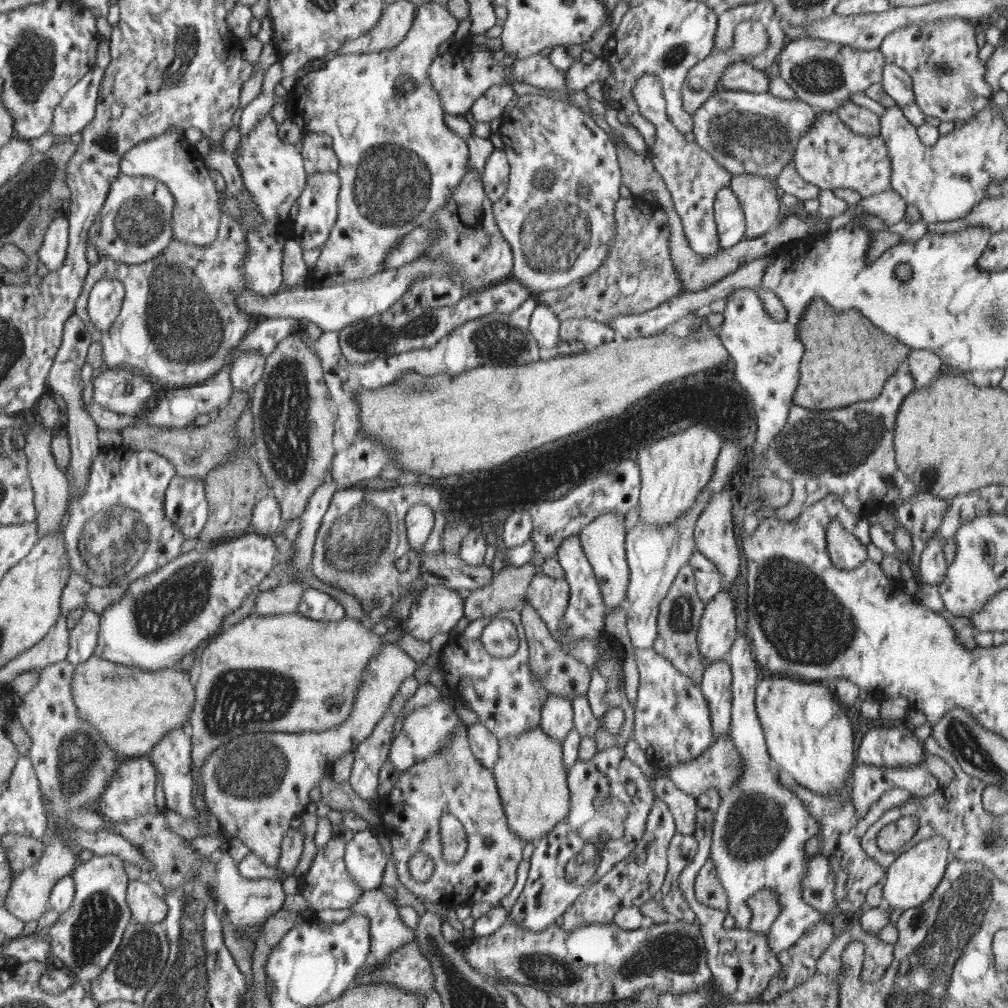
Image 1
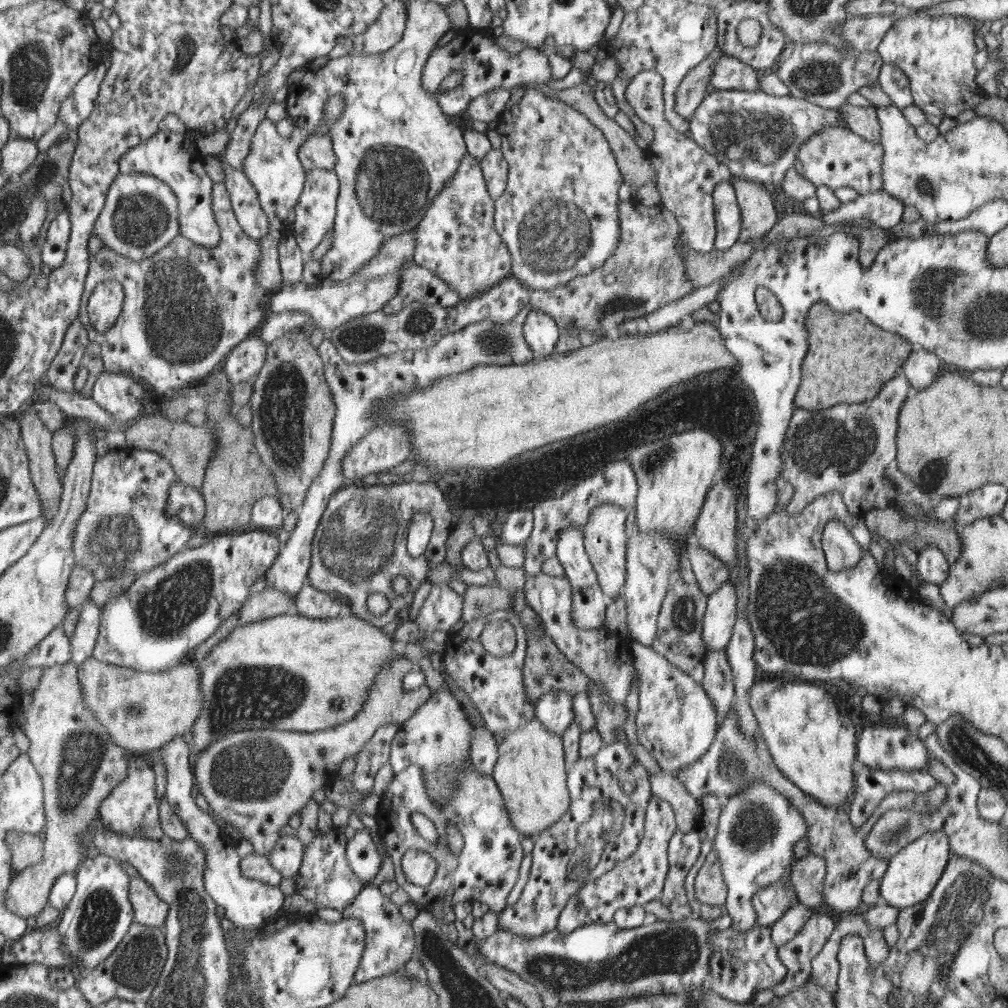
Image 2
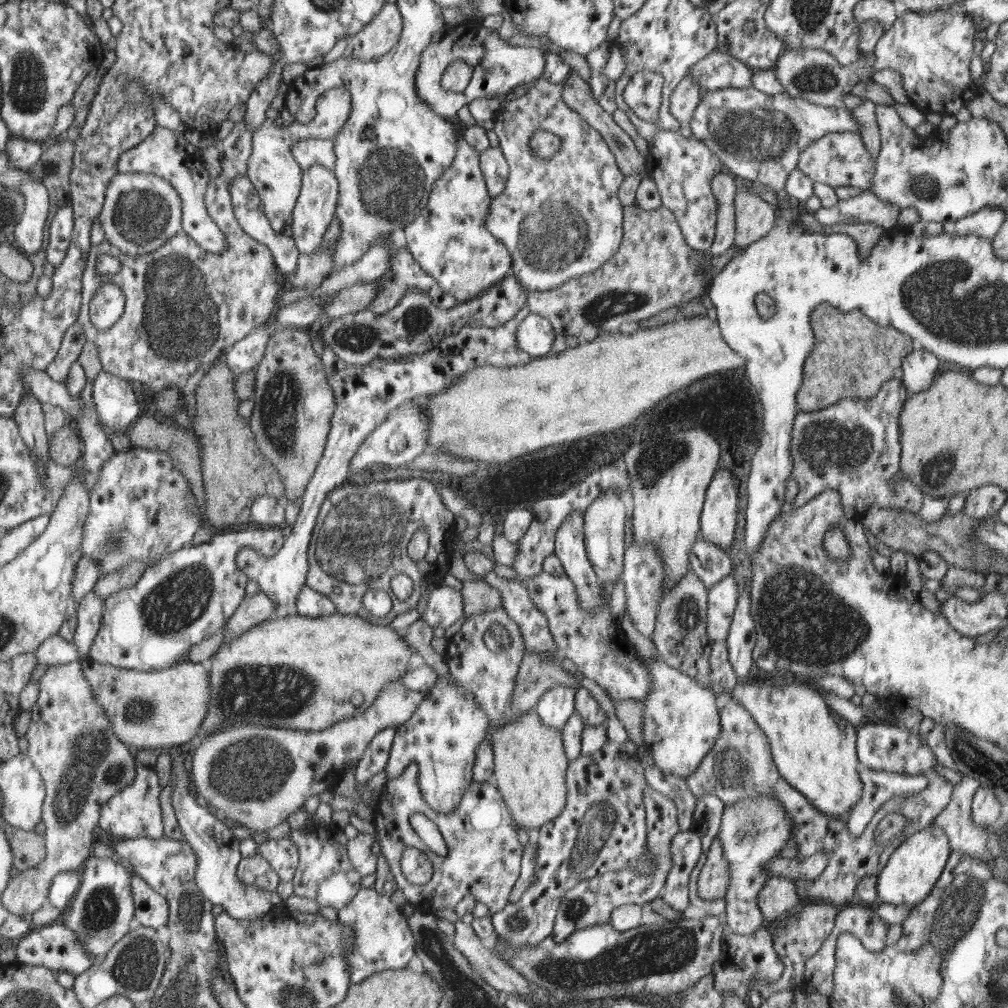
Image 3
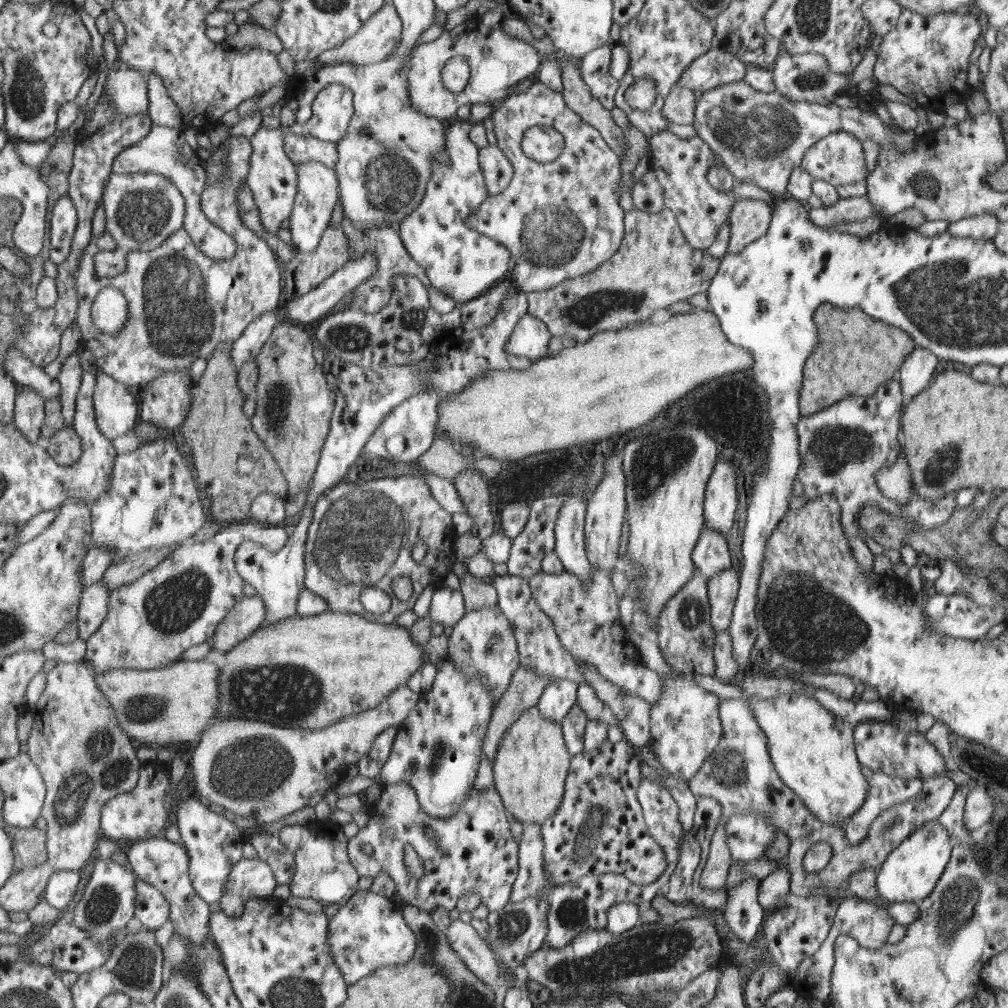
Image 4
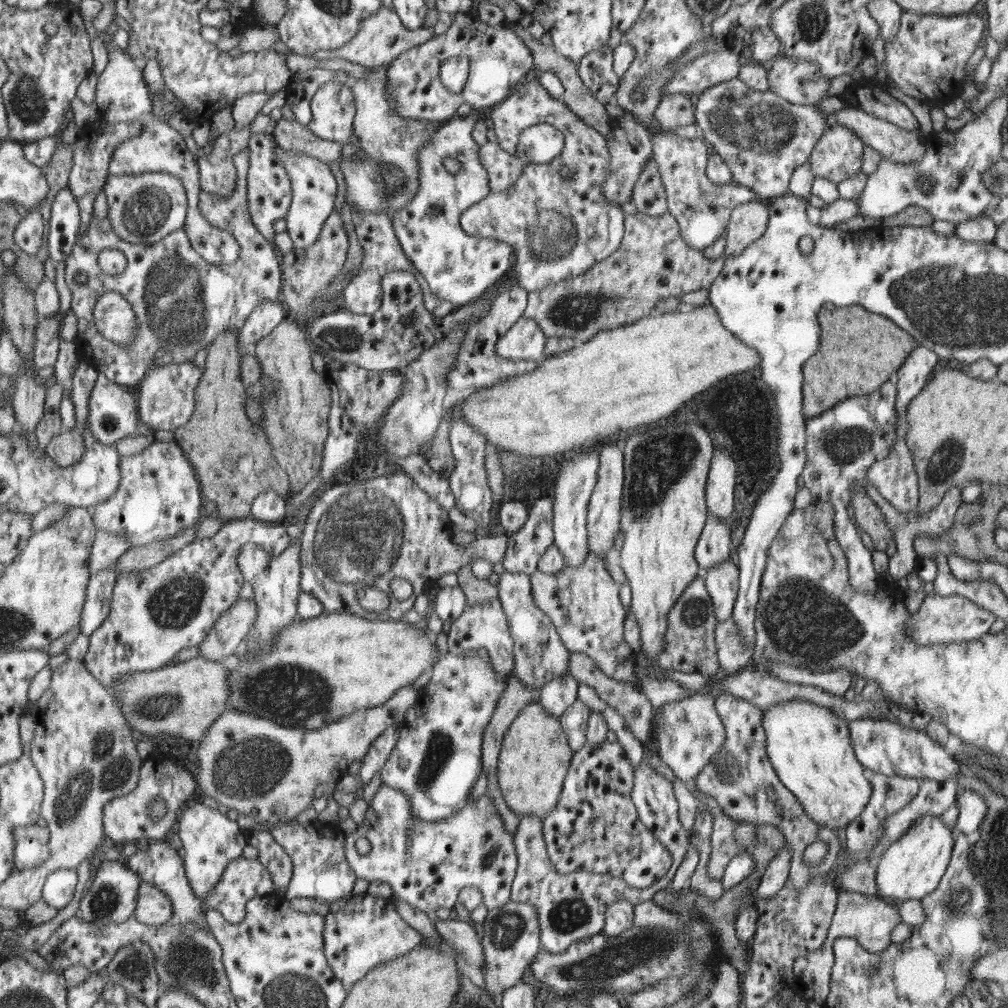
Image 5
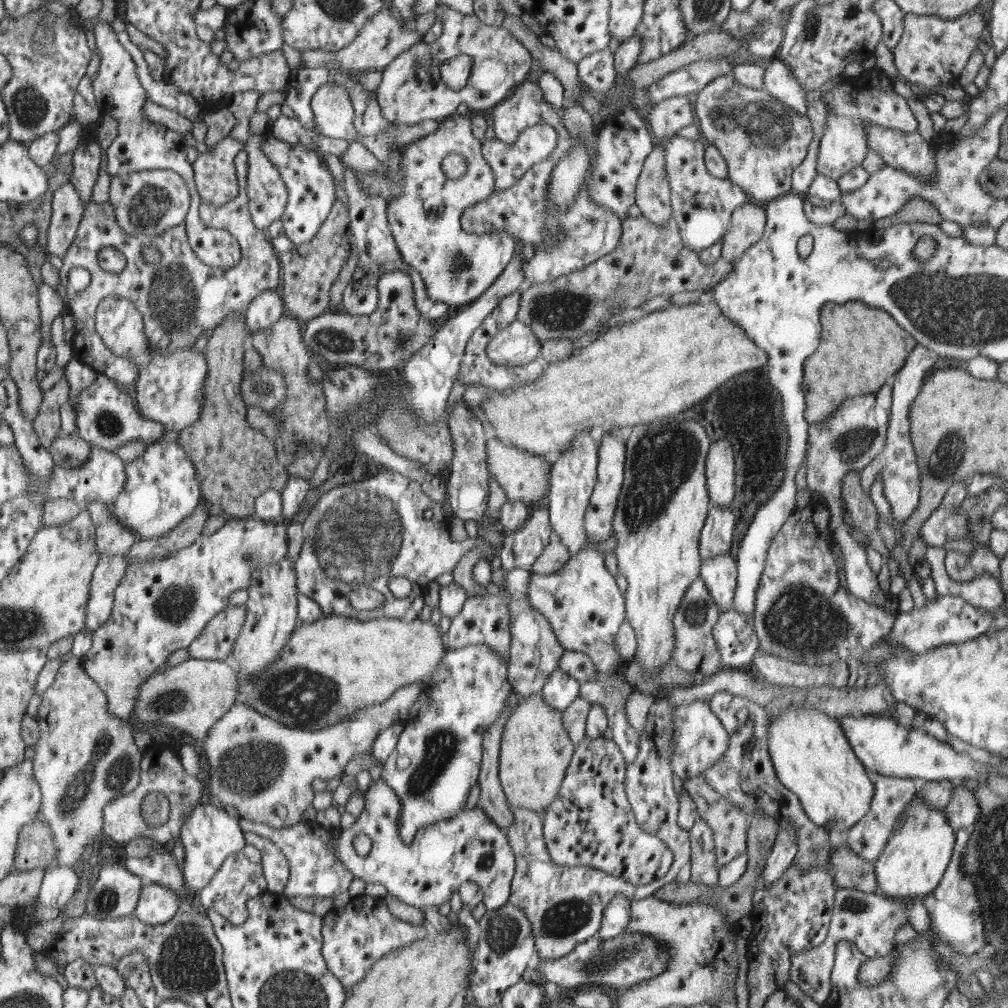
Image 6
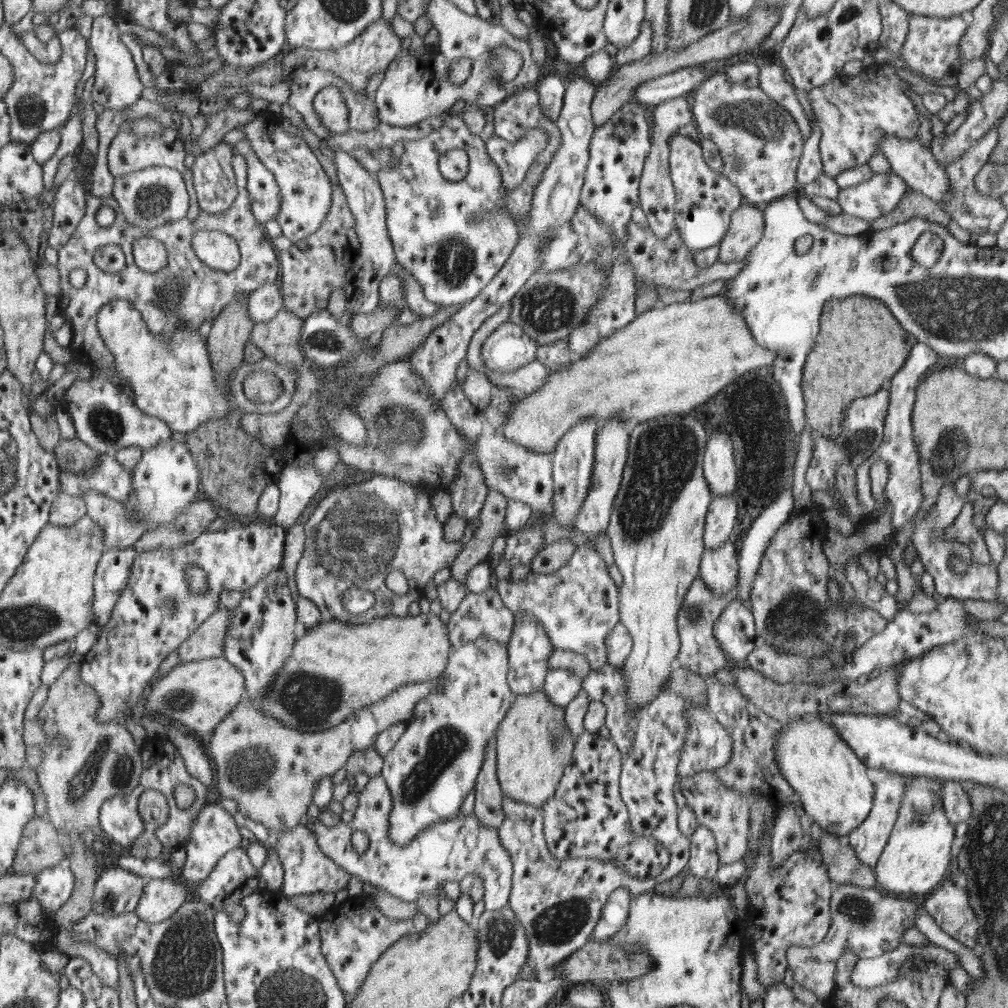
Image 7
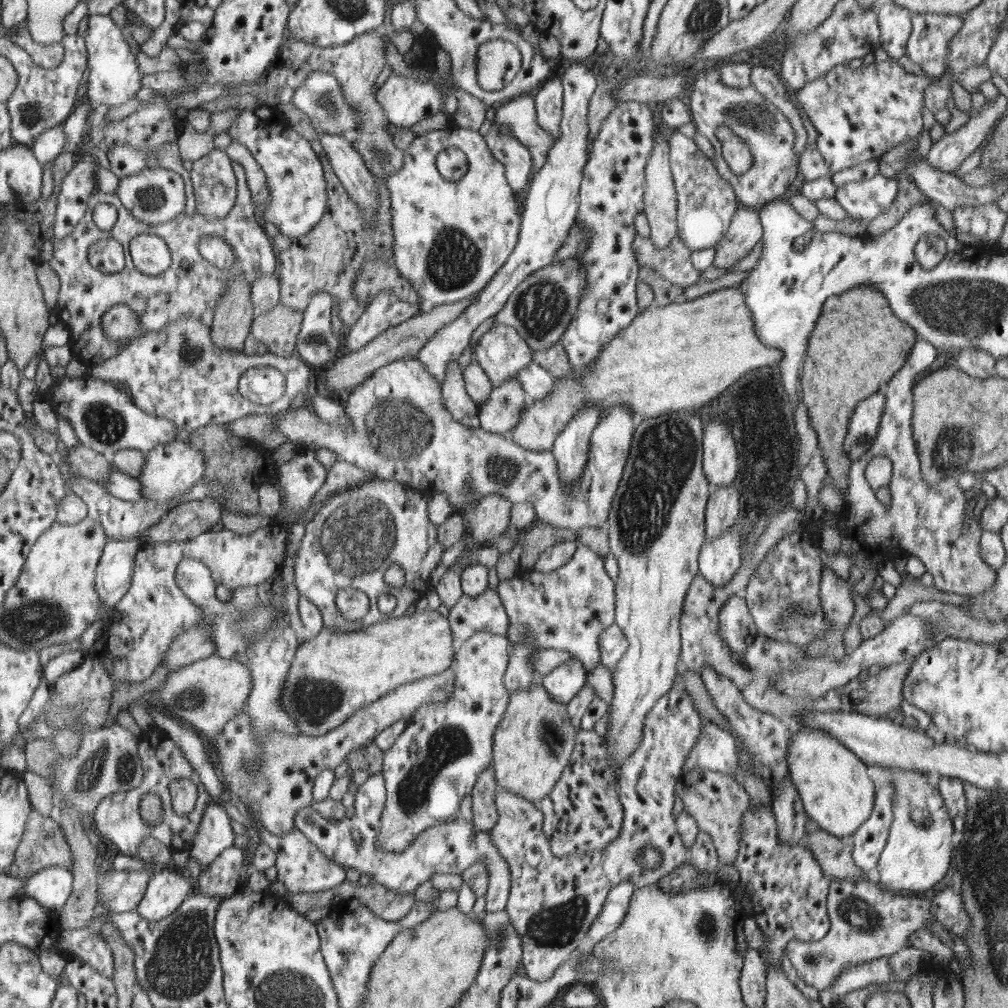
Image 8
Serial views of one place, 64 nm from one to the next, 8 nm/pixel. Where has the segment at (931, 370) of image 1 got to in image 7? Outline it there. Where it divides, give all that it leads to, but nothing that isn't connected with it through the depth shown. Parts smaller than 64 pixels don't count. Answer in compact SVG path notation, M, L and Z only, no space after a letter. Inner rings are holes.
M917 341L911 348L908 358L900 367L900 372L896 372L896 376L892 378L892 388L890 388L889 407L885 418L883 428L883 439L880 446L870 456L869 460L863 462L856 467L857 497L861 507L863 508L863 518L857 530L862 530L878 520L882 515L879 512L879 506L875 504L875 499L871 495L871 478L870 468L876 460L881 460L888 467L888 480L885 486L886 496L891 501L893 508L891 527L893 528L894 539L896 539L899 530L902 528L913 528L911 536L911 544L918 552L918 558L924 565L925 571L932 575L934 580L936 593L944 597L953 597L961 600L986 600L992 602L997 600L998 596L998 579L997 565L976 565L972 562L972 554L968 544L964 544L959 540L949 540L945 538L945 529L950 528L956 517L965 511L967 507L966 497L960 497L954 491L952 486L944 486L939 493L939 499L931 511L918 521L915 518L921 504L923 503L923 492L921 491L921 472L920 457L914 444L913 425L911 424L911 416L915 403L917 388L922 382L922 376L936 364L938 360L937 352L934 352L927 344ZM950 557L960 557L969 562L969 569L963 574L954 574L949 568Z

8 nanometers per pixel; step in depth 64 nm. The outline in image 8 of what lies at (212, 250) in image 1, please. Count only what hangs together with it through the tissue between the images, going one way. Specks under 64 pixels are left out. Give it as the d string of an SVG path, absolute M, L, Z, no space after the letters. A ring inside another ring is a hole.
M231 161L231 165L237 178L237 197L230 212L221 219L208 220L207 216L182 214L168 223L163 223L162 226L150 227L136 220L124 208L116 194L96 190L88 202L86 214L72 229L70 235L66 239L53 240L53 256L47 263L58 274L60 282L60 293L54 311L59 321L66 323L71 331L69 345L74 357L91 368L119 354L123 342L120 339L111 338L107 331L103 330L104 315L112 308L116 308L118 304L127 305L130 310L133 310L140 328L146 331L160 331L184 315L200 318L208 307L210 309L219 307L224 292L228 290L230 277L244 275L248 277L248 282L254 283L263 275L270 275L277 270L276 256L274 256L270 238L264 234L262 226L256 222L244 167L238 161ZM100 203L116 207L117 221L112 230L100 230L93 221L94 206ZM148 232L162 237L172 254L171 266L163 274L148 275L136 269L134 262L130 259L131 240L137 235ZM208 236L222 238L224 244L232 246L235 252L235 264L230 269L217 268L203 256L200 244ZM104 238L114 239L122 244L126 260L125 268L121 272L102 273L90 266L88 247Z

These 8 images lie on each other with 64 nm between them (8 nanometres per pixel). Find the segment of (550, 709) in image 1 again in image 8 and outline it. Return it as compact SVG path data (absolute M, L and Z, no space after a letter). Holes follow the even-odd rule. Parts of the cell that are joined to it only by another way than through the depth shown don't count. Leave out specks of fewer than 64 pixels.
M571 658L540 679L554 700L568 704L587 684L588 670L582 660Z

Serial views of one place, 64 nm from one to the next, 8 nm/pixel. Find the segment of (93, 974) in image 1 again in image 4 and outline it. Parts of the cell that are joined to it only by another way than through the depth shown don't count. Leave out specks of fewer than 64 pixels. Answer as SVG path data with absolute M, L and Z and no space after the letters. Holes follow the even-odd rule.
M95 858L92 874L82 892L82 898L78 900L72 915L67 919L74 921L82 929L87 929L89 935L94 937L95 942L103 942L116 930L124 930L130 918L135 916L135 900L137 895L137 876L127 866L121 866L109 860Z

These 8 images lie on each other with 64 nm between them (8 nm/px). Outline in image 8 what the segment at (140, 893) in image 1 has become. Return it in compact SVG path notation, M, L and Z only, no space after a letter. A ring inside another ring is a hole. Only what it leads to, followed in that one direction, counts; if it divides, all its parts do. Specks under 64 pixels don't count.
M174 868L162 870L151 876L143 899L135 910L149 921L167 920L187 899L190 888L192 886L184 874L174 874Z

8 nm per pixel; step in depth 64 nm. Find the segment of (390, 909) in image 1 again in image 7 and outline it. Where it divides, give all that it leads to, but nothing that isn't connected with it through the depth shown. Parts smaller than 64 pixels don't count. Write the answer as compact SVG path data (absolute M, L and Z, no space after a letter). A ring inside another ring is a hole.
M363 892L348 898L338 906L333 905L319 918L322 930L322 953L336 980L339 981L339 987L343 989L347 1006L358 998L359 988L364 984L371 968L381 955L405 935L422 932L429 922L426 915L422 915L418 910L406 920L392 920L373 905L368 908L368 902L364 908L361 908L364 901L366 895Z

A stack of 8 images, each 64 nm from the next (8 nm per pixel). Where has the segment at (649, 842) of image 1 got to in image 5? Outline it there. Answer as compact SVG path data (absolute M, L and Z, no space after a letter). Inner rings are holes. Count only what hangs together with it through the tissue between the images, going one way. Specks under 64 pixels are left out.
M646 756L635 766L635 787L631 798L639 811L639 819L667 847L672 854L672 867L667 875L646 888L632 887L620 877L599 874L584 870L568 875L559 873L552 865L547 845L543 839L543 821L536 816L524 814L514 835L518 854L518 875L511 886L511 900L533 904L539 914L542 932L542 950L560 954L572 947L580 939L586 939L602 932L605 925L605 912L610 904L618 900L628 900L633 905L651 900L653 896L667 887L683 862L688 848L688 832L678 820L678 804L674 798L672 782L657 774L647 763Z

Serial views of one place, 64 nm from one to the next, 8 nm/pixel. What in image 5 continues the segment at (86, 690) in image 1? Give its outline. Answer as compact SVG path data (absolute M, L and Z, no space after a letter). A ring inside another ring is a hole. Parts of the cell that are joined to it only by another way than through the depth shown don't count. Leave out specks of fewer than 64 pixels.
M198 656L184 662L172 662L155 671L124 675L113 684L110 693L113 692L113 698L119 700L118 705L128 720L128 727L139 737L169 734L200 741L227 710L230 702L228 678L230 671L224 664Z

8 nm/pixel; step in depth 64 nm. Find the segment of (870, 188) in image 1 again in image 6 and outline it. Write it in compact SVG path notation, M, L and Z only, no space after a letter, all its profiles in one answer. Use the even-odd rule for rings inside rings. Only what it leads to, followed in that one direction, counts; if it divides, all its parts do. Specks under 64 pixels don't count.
M871 69L860 77L846 77L838 87L831 89L821 98L829 104L829 118L819 140L817 171L837 181L852 168L863 164L868 154L867 126L876 123L885 127L911 133L919 127L918 121L906 99L893 89L894 81L879 69Z

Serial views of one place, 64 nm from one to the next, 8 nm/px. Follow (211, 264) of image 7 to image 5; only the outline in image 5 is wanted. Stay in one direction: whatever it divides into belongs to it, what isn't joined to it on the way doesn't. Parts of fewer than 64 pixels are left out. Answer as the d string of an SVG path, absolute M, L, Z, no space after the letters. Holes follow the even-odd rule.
M105 32L98 33L103 41L109 59L104 72L98 77L95 92L96 104L99 111L109 121L132 122L140 121L144 130L140 135L121 142L111 158L110 174L126 175L128 173L141 172L168 172L172 176L178 176L182 180L183 187L187 191L187 216L183 229L187 229L188 237L196 252L208 260L208 264L234 264L239 259L241 249L239 242L232 233L218 229L206 219L202 207L199 204L200 194L200 169L199 164L192 158L193 153L184 142L184 135L179 130L172 128L163 121L156 120L152 114L152 100L143 78L143 66L128 56L125 50L114 45L112 36Z

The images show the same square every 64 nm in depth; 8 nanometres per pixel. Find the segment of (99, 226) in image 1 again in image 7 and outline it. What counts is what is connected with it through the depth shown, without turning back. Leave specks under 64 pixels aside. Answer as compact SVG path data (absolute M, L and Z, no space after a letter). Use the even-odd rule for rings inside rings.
M148 167L115 177L111 196L115 198L125 218L124 223L152 231L166 223L176 223L187 216L190 197L183 173L174 168Z

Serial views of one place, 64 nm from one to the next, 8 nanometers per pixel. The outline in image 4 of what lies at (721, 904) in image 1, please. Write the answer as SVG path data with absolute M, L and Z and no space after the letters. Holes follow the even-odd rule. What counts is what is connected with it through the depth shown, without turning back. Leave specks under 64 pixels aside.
M722 816L719 820L716 832L711 838L709 856L704 872L701 875L702 888L710 890L723 890L727 886L727 876L730 875L732 857L727 836L727 817Z

